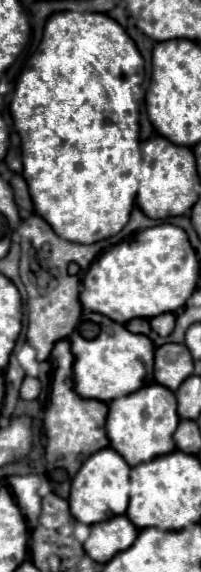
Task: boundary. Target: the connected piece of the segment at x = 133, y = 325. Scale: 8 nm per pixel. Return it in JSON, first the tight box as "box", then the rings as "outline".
{"box":[126,318,150,334],"outline":[[[134,318],[126,324],[126,328],[130,332],[136,332],[136,334],[150,334],[150,324],[146,318]]]}

